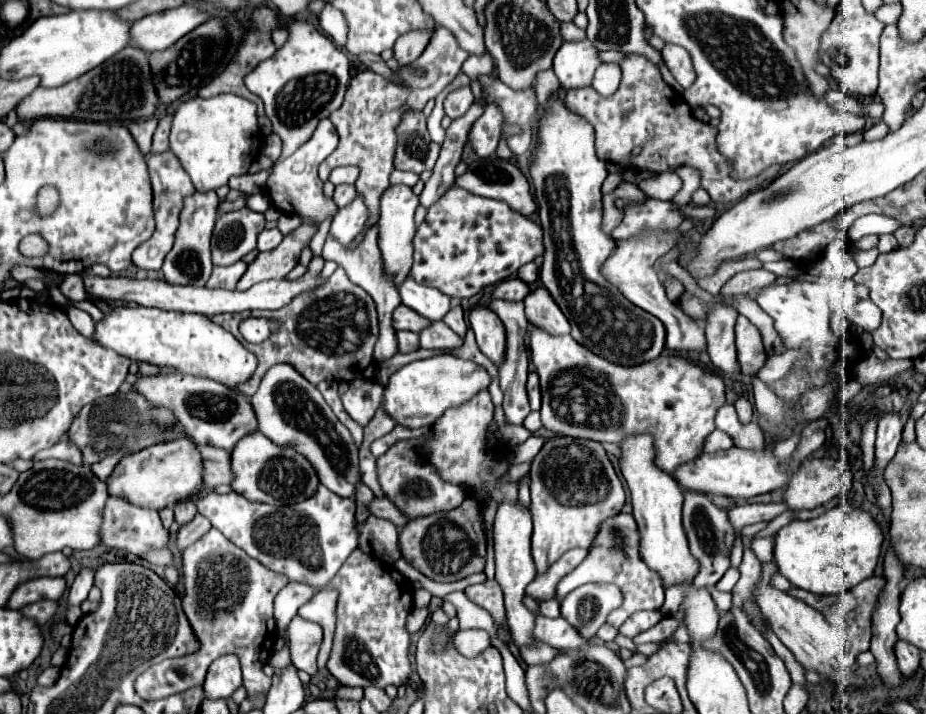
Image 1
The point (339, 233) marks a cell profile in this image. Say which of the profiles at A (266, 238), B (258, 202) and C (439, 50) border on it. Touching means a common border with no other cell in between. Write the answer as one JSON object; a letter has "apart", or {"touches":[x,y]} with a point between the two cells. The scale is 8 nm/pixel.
{"A":"apart","B":"apart","C":{"touches":[366,206]}}

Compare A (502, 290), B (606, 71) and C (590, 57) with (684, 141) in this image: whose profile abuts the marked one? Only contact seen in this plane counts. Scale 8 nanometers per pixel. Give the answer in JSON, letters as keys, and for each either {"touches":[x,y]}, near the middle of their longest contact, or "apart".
{"A":"apart","B":{"touches":[615,90]},"C":{"touches":[579,87]}}

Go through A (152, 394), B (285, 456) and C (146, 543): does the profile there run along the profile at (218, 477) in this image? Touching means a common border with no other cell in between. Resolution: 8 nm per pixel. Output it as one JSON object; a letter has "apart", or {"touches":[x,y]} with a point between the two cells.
{"A":{"touches":[215,447]},"B":{"touches":[232,468]},"C":"apart"}

